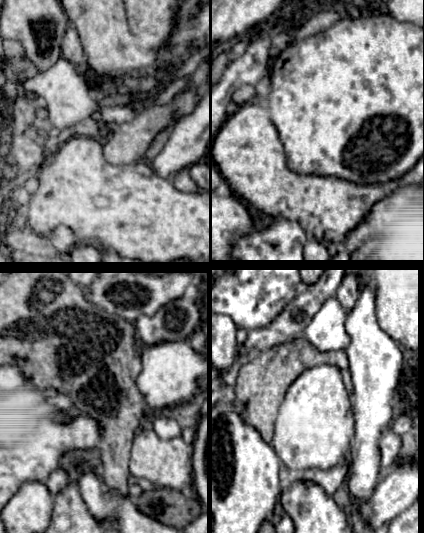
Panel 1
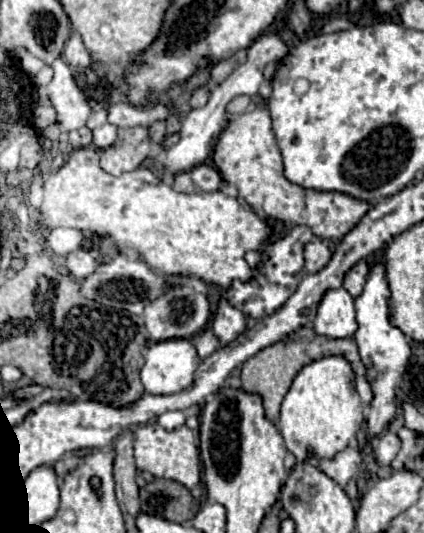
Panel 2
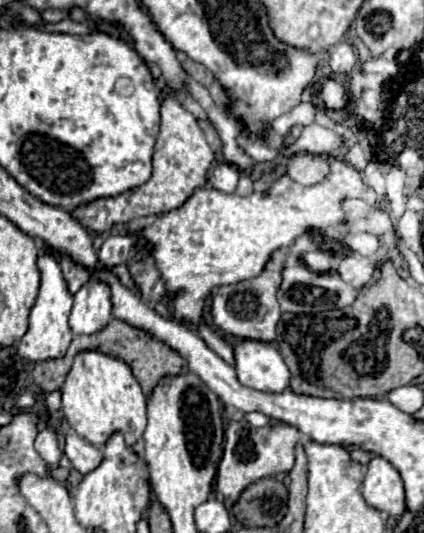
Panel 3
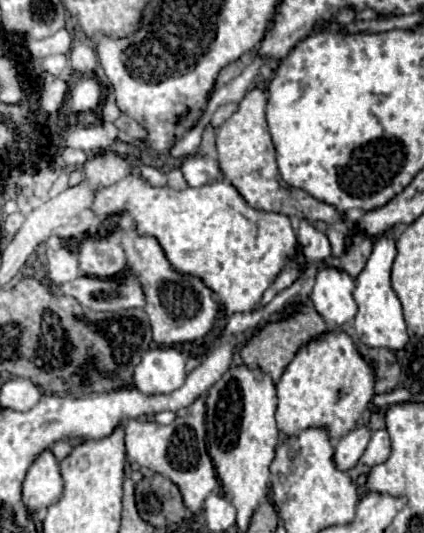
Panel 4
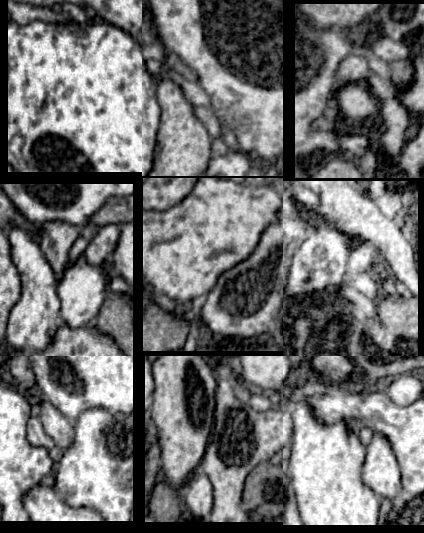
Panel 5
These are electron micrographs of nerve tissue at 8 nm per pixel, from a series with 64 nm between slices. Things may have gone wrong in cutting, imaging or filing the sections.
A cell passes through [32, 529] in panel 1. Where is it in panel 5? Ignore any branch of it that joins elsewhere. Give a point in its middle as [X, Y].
[381, 471]

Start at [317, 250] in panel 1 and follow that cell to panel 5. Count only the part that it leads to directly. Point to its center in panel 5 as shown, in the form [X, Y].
[98, 249]

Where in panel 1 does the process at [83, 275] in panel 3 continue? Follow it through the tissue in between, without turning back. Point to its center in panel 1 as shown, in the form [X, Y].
[347, 293]

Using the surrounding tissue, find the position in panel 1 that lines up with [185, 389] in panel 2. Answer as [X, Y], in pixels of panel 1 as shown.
[179, 395]

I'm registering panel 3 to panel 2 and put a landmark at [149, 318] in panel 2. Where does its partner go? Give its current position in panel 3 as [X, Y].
[276, 318]

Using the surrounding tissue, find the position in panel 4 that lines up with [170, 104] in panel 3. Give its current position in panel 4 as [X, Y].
[257, 104]

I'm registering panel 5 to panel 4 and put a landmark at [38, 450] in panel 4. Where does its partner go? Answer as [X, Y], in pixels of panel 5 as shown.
[386, 444]

